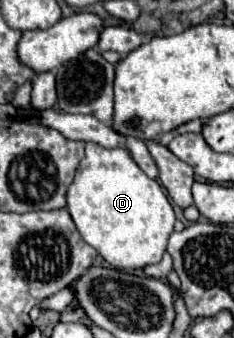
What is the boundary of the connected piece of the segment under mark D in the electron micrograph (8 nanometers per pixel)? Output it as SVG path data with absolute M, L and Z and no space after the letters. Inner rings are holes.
M86 143L86 157L68 187L68 213L82 239L92 245L114 269L142 269L162 259L176 215L158 181L146 177L128 149L104 149Z

